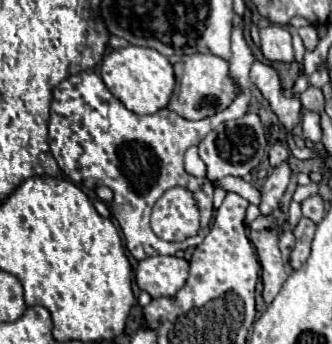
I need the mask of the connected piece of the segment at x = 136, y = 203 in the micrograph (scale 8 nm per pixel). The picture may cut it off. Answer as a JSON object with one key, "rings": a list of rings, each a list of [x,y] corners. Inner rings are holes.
{"rings":[[[235,27],[235,29],[233,29],[233,35],[231,35],[231,49],[233,49],[233,59],[229,61],[229,77],[231,77],[231,79],[235,81],[235,85],[239,87],[239,95],[235,97],[235,101],[233,101],[233,103],[231,103],[231,105],[229,105],[227,109],[223,109],[223,111],[221,111],[221,121],[215,121],[215,117],[209,117],[209,119],[201,119],[201,121],[189,121],[189,119],[183,119],[183,117],[179,117],[179,115],[177,115],[175,111],[171,111],[171,109],[159,109],[159,111],[157,111],[157,113],[153,113],[153,115],[137,115],[137,113],[131,113],[129,109],[125,109],[125,105],[123,105],[123,103],[121,103],[119,99],[115,99],[115,97],[113,97],[113,95],[109,93],[109,89],[107,89],[107,87],[103,85],[103,81],[101,81],[101,77],[99,77],[99,75],[95,75],[93,71],[83,71],[83,73],[77,73],[77,75],[71,75],[71,77],[67,77],[65,81],[61,81],[61,83],[59,83],[59,85],[57,85],[55,89],[53,89],[53,101],[51,101],[51,119],[49,119],[49,147],[51,147],[51,153],[53,153],[53,157],[55,157],[55,161],[59,163],[59,167],[61,167],[61,171],[63,171],[63,173],[65,173],[65,175],[67,175],[67,177],[69,177],[69,179],[71,179],[71,181],[75,183],[75,185],[83,185],[83,187],[87,187],[87,189],[95,189],[95,187],[99,187],[99,185],[107,185],[107,187],[109,187],[109,189],[111,189],[111,191],[115,193],[115,197],[113,197],[113,201],[111,201],[112,218],[105,218],[105,219],[111,219],[111,223],[113,223],[113,225],[115,225],[113,219],[117,219],[117,223],[121,225],[121,231],[123,231],[123,235],[125,235],[125,243],[127,243],[127,249],[129,249],[129,253],[131,253],[131,255],[133,255],[135,259],[139,259],[139,261],[141,261],[141,259],[145,259],[145,257],[151,257],[153,253],[157,253],[157,255],[173,255],[173,253],[175,253],[175,251],[179,249],[179,247],[177,247],[177,243],[167,243],[167,241],[163,241],[163,239],[159,239],[159,237],[155,237],[155,233],[153,233],[153,231],[151,231],[151,227],[149,227],[149,217],[151,217],[151,209],[153,209],[153,205],[155,205],[155,201],[157,201],[157,199],[159,199],[159,197],[161,197],[161,195],[163,195],[163,193],[165,193],[167,189],[171,189],[171,187],[177,187],[177,185],[179,185],[179,187],[185,187],[187,191],[191,191],[191,193],[193,193],[193,199],[197,201],[197,207],[213,207],[213,183],[211,183],[209,179],[197,179],[197,177],[193,177],[193,175],[189,175],[189,173],[187,173],[187,171],[183,169],[183,155],[185,155],[185,151],[187,151],[187,149],[189,149],[191,145],[199,145],[199,141],[201,141],[201,139],[203,139],[203,137],[205,137],[205,135],[207,135],[207,133],[209,133],[209,131],[211,131],[213,127],[217,127],[219,123],[223,123],[223,121],[227,121],[227,119],[239,119],[239,117],[243,117],[243,115],[245,115],[245,113],[249,111],[249,101],[251,101],[251,81],[249,81],[249,69],[251,69],[251,65],[253,65],[253,61],[255,61],[255,59],[253,59],[253,53],[251,53],[251,49],[249,49],[249,45],[247,45],[247,41],[245,41],[245,35],[243,35],[243,33],[245,33],[245,31],[243,31],[243,27]]]}

